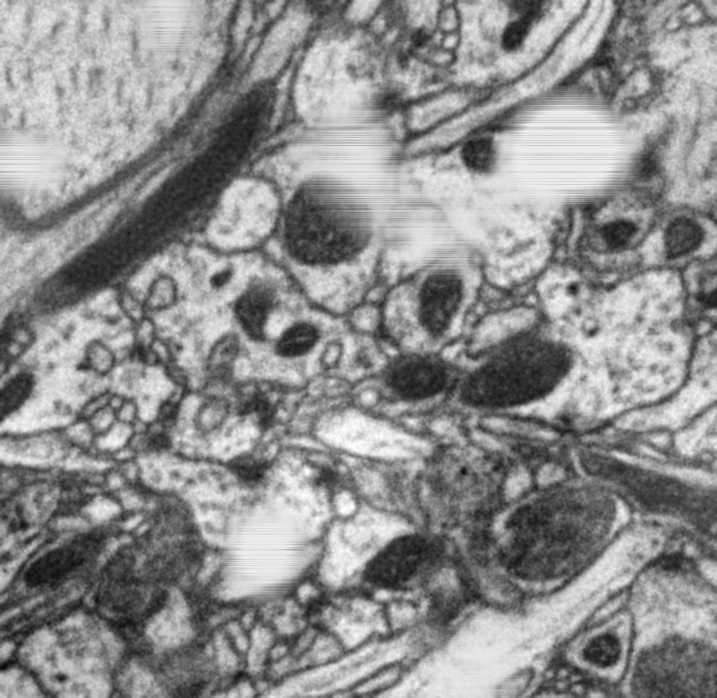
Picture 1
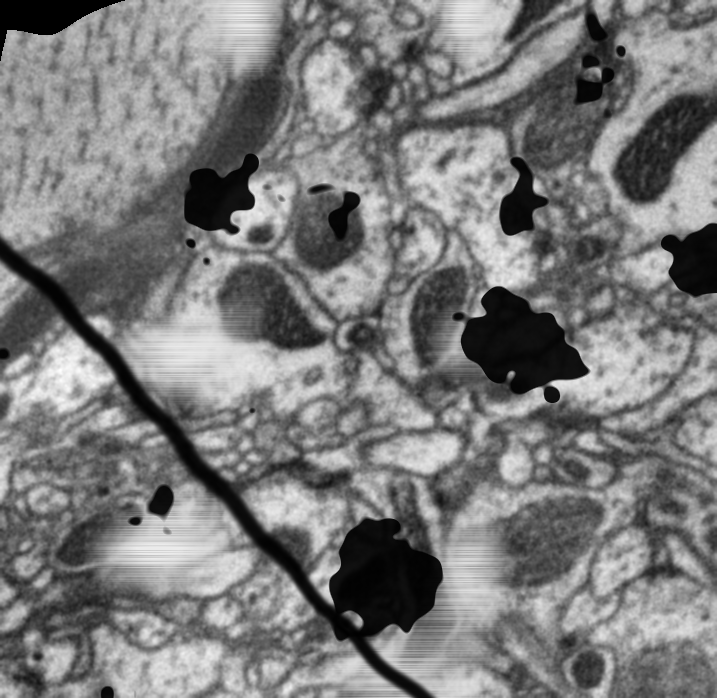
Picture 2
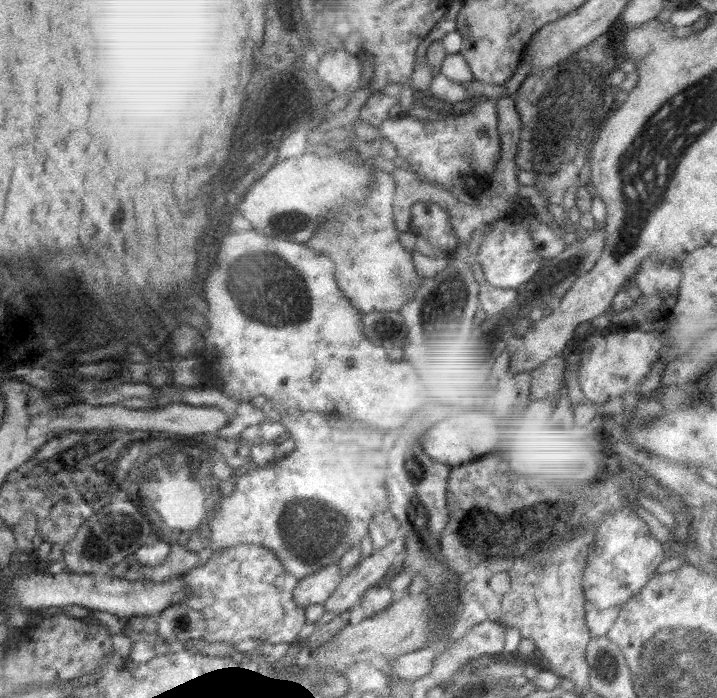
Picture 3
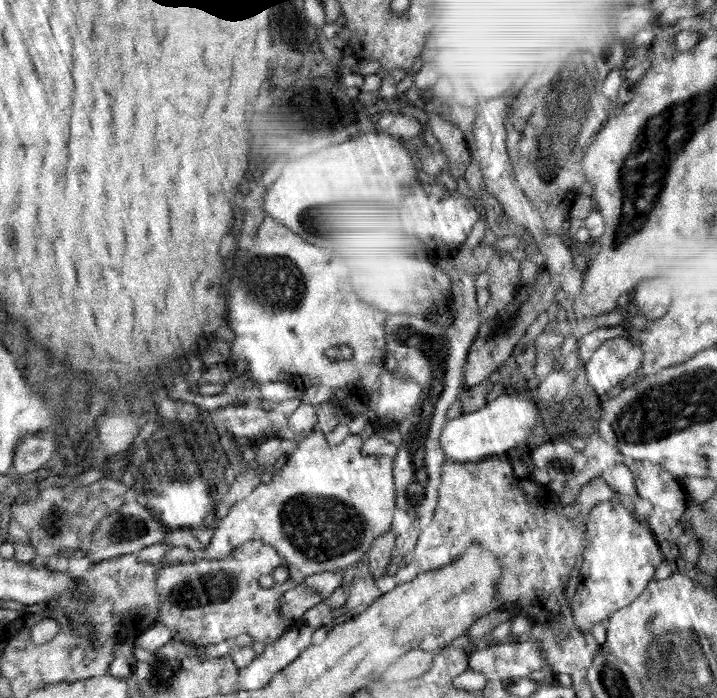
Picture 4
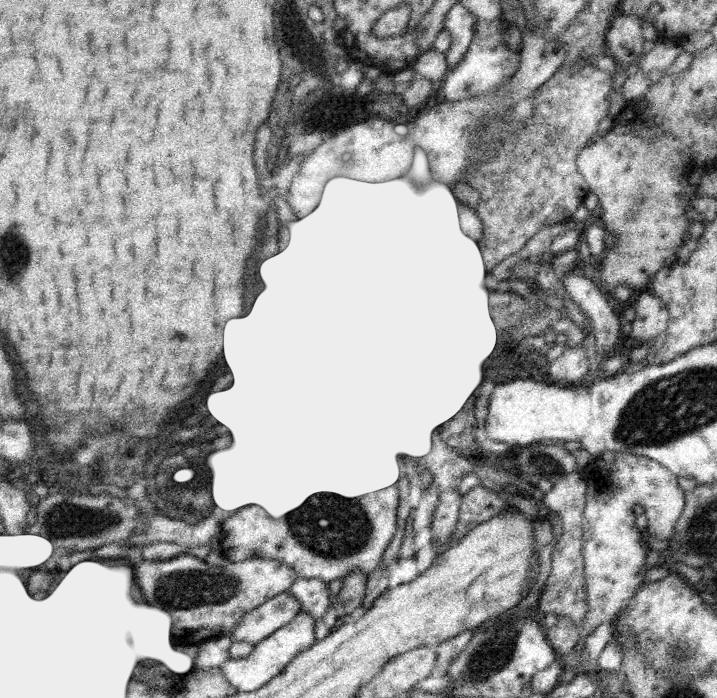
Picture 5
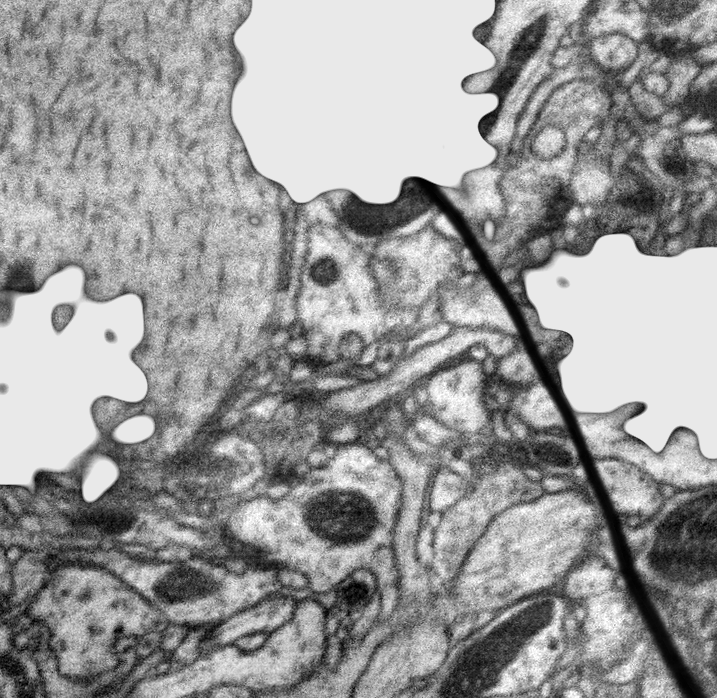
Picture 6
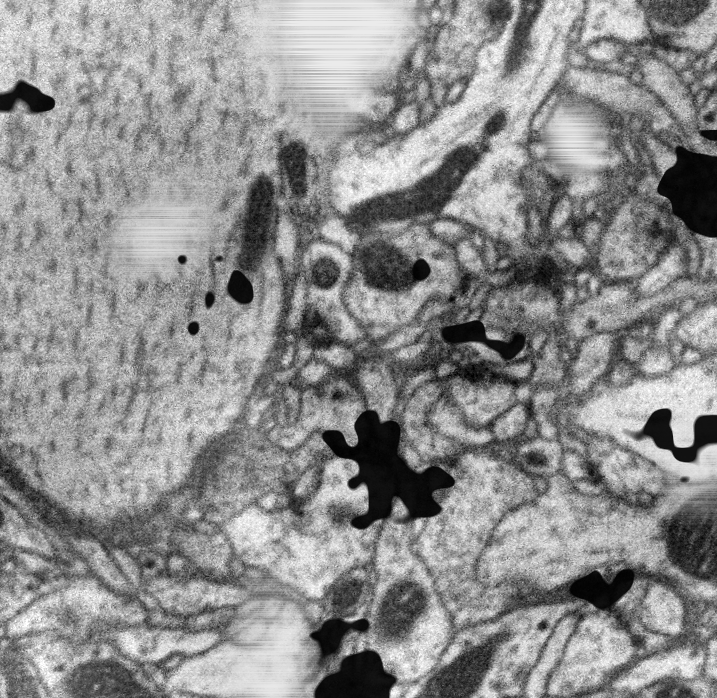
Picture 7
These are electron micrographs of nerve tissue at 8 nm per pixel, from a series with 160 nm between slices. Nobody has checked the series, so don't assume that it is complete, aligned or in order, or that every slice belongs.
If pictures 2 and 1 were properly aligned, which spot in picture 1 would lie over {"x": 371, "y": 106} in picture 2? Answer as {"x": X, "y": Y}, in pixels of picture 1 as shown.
{"x": 375, "y": 101}

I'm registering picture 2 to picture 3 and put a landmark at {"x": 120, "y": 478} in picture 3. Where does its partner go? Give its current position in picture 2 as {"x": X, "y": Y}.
{"x": 133, "y": 465}

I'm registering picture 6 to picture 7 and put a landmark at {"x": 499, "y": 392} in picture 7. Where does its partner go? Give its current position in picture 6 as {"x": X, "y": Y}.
{"x": 512, "y": 385}

